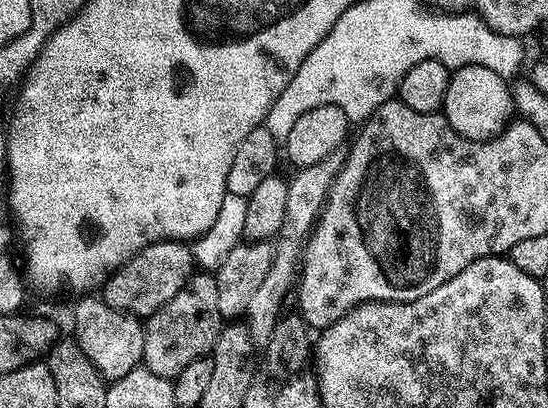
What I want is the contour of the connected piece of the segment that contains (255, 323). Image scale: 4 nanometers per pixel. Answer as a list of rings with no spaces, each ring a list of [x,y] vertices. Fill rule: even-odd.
[[[343,149],[330,152],[330,156],[326,156],[326,160],[318,160],[318,164],[299,167],[295,171],[296,175],[288,182],[286,217],[282,219],[282,228],[274,239],[272,267],[270,272],[266,272],[266,280],[262,280],[254,300],[250,300],[250,308],[246,315],[248,335],[252,338],[252,345],[257,348],[266,348],[274,340],[274,335],[277,333],[276,321],[280,318],[284,297],[287,296],[288,289],[291,286],[293,289],[294,283],[297,281],[298,267],[302,262],[302,251],[325,209],[332,183],[335,181],[336,175],[340,173],[341,167],[344,166],[345,157]]]

